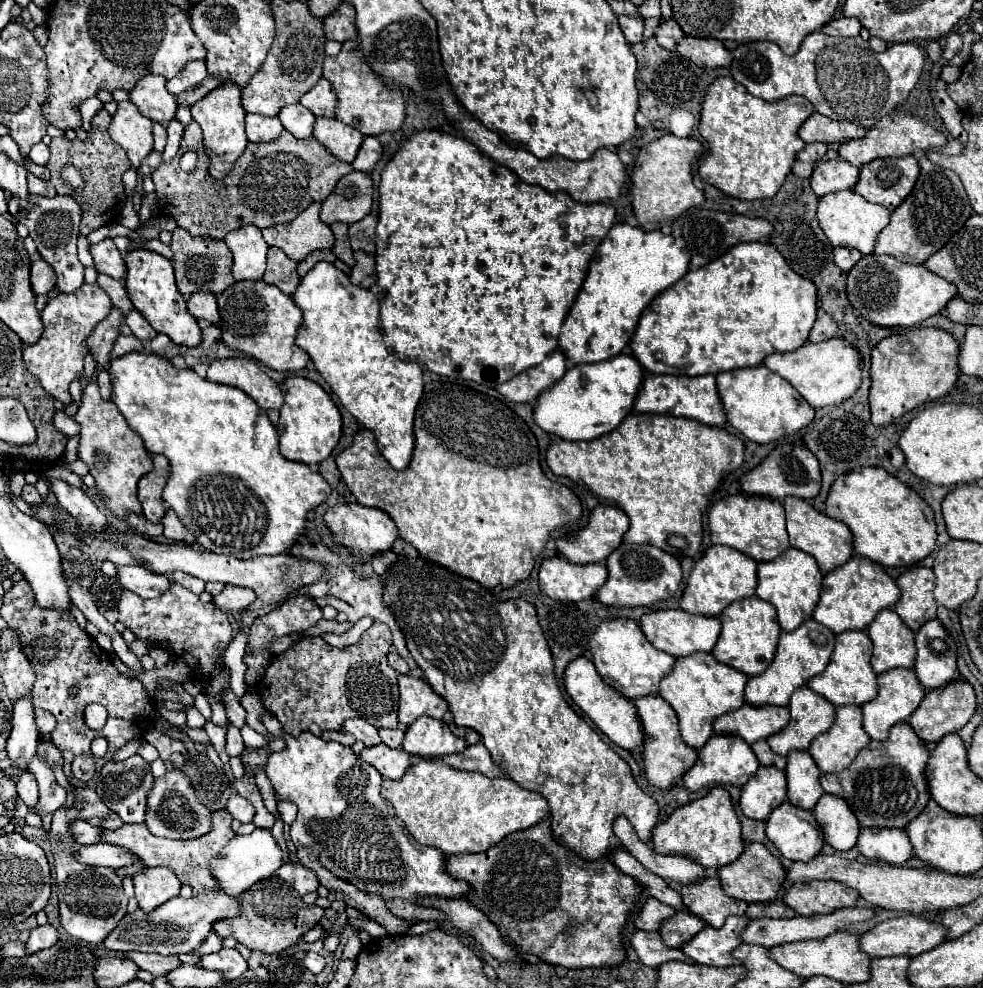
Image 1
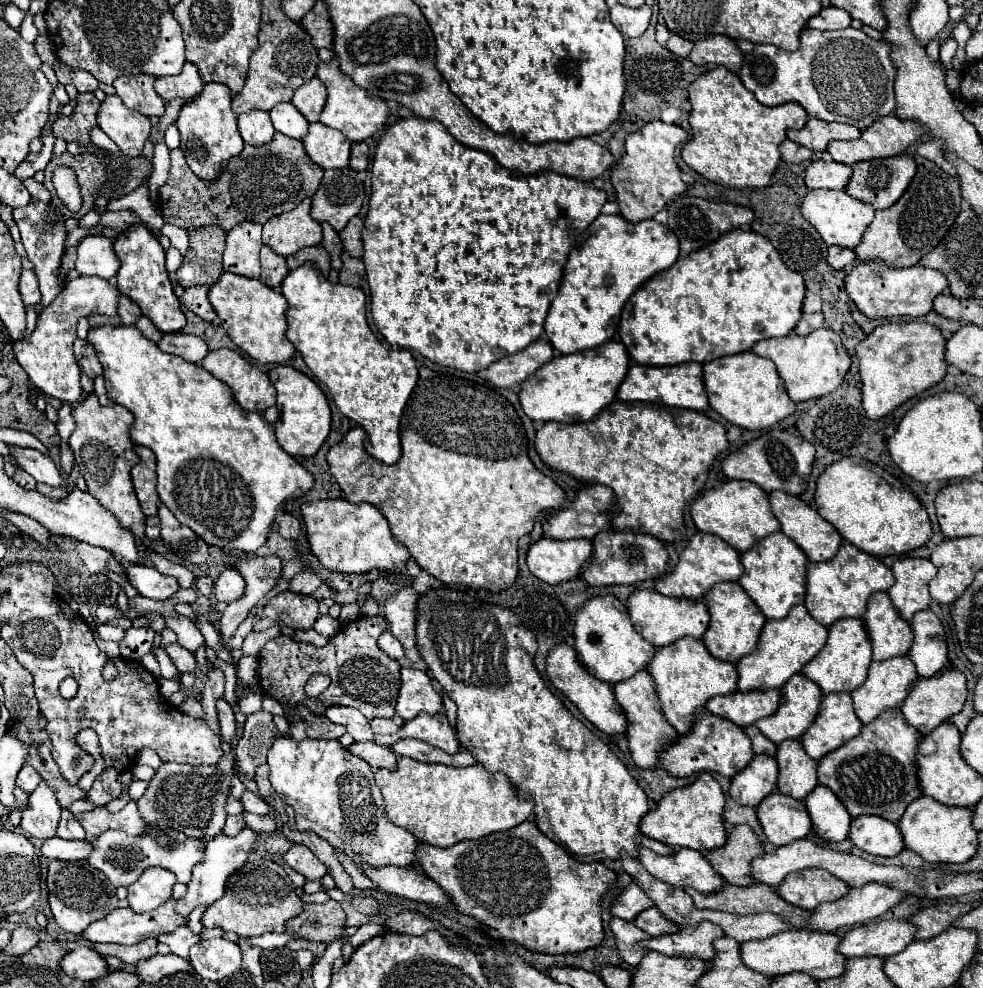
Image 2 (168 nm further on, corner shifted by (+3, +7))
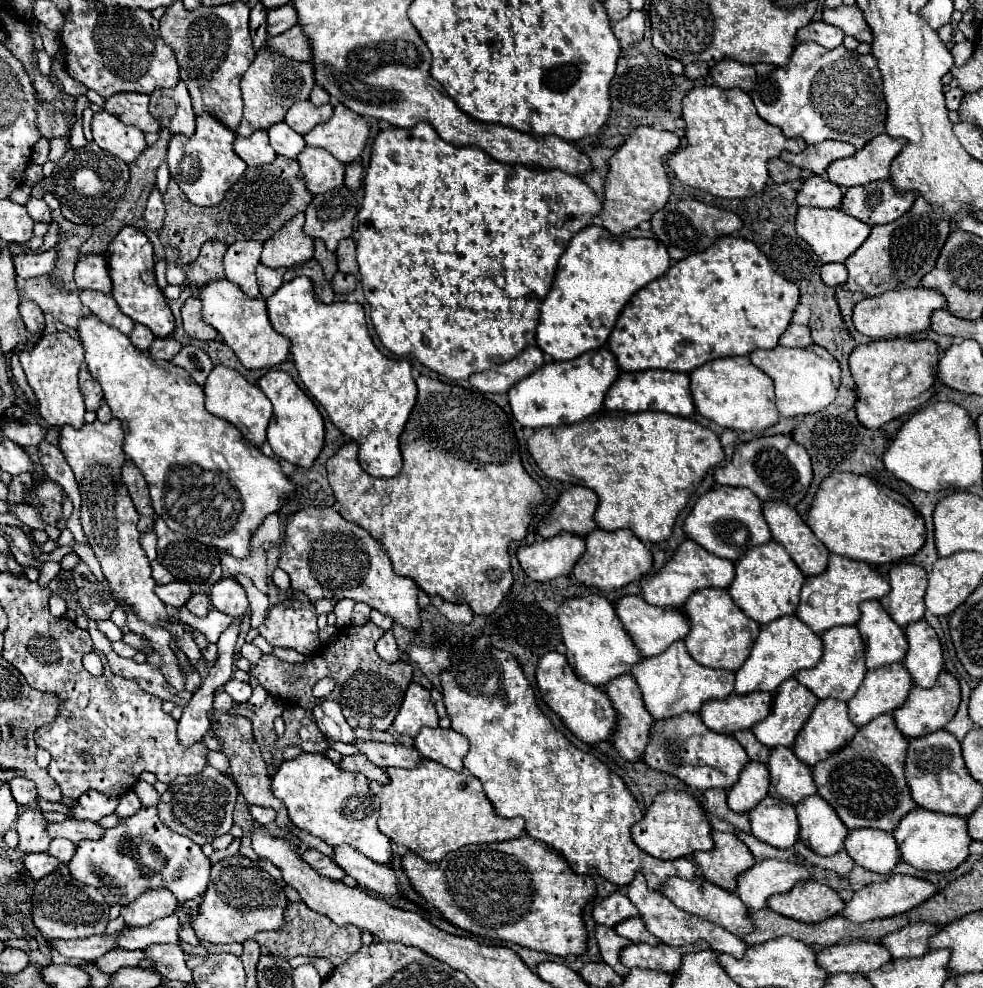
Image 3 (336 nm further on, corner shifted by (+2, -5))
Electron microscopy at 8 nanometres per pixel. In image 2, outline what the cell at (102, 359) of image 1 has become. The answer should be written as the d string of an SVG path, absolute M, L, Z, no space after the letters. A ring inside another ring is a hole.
M75 341L75 357L77 357L77 363L81 367L81 371L89 377L89 379L95 379L99 375L103 375L103 367L93 351L93 345L89 345L89 341Z

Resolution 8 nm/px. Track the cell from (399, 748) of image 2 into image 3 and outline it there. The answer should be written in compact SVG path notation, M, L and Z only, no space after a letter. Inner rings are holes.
M354 741L360 747L360 753L366 755L372 763L378 767L404 767L404 769L414 769L420 765L422 755L414 747L404 747L398 743L386 745L386 743L376 743L376 741Z

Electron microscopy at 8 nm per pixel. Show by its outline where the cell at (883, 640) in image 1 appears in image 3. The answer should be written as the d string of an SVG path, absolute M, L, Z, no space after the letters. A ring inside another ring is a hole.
M864 601L860 605L862 617L858 629L866 639L866 667L878 669L904 661L908 641L904 631L886 615L878 601Z

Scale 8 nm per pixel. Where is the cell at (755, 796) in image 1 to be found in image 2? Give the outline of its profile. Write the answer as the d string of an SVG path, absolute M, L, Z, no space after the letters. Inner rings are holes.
M755 755L751 763L731 779L729 795L739 805L757 807L777 787L777 761L769 755Z

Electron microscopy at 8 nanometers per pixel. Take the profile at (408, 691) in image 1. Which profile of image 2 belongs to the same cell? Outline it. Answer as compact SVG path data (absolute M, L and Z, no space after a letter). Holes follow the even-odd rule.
M401 669L401 691L395 705L395 713L401 719L411 721L421 711L437 713L441 705L443 705L443 699L433 689L427 673L417 669Z

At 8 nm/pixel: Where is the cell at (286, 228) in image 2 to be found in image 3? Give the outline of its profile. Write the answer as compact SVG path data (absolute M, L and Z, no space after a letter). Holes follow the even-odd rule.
M304 213L294 215L274 237L264 243L262 263L266 267L292 267L314 257L314 241L304 235Z

